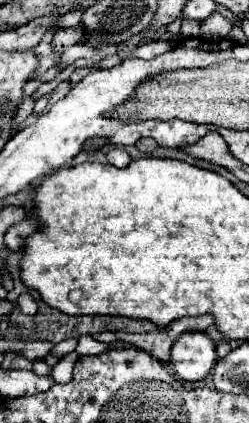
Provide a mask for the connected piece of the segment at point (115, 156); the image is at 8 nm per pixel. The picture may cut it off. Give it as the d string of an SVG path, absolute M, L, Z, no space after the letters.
M114 147L110 153L108 153L108 161L120 169L128 167L128 163L132 161L132 157L122 149L122 147Z

